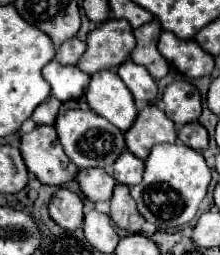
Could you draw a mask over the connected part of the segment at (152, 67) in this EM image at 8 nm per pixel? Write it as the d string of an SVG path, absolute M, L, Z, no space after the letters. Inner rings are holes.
M151 20L151 22L135 28L133 34L137 38L137 46L131 52L131 60L135 64L145 66L155 80L167 76L169 62L157 50L157 40L161 36L161 24Z

